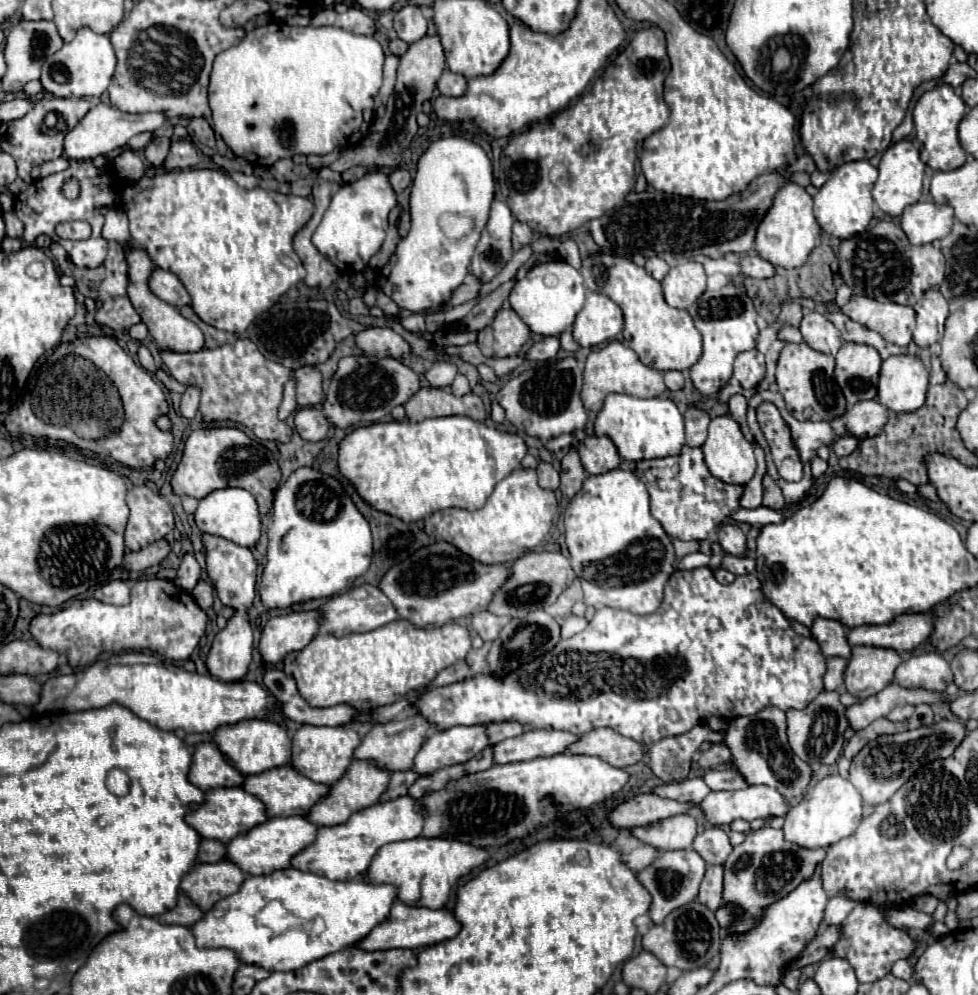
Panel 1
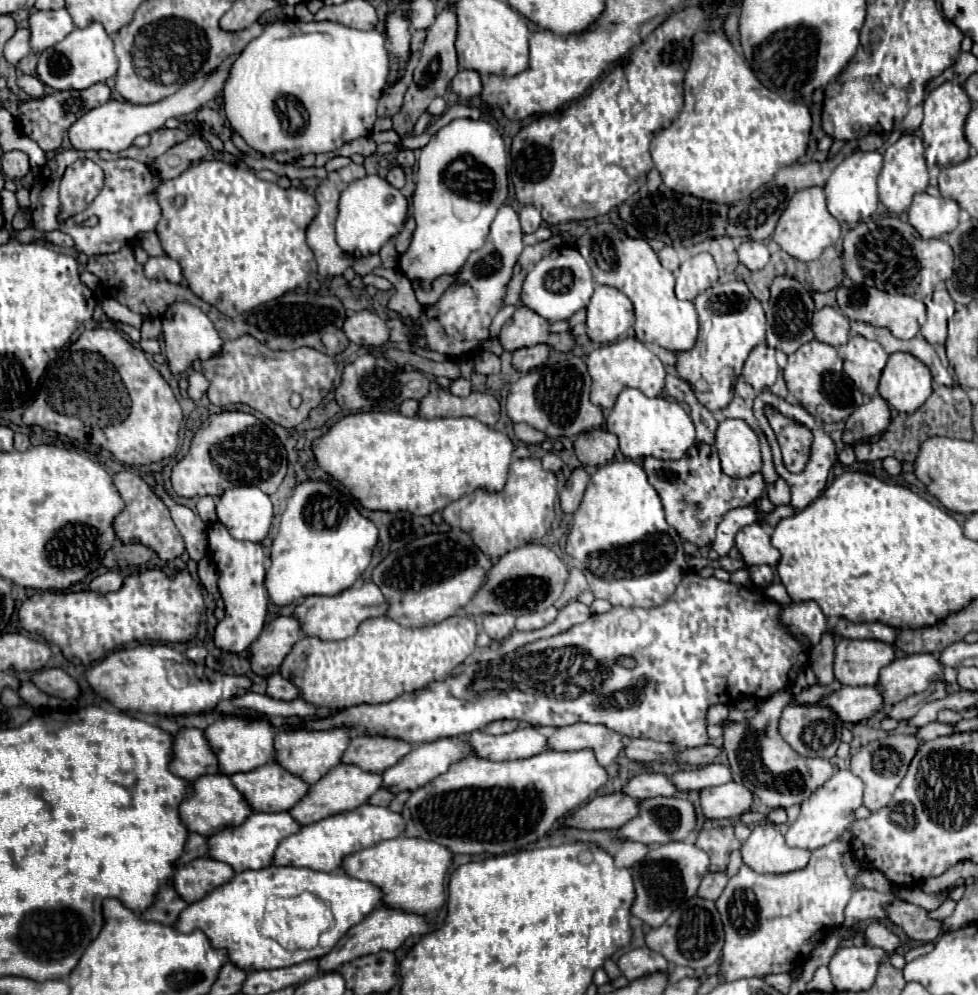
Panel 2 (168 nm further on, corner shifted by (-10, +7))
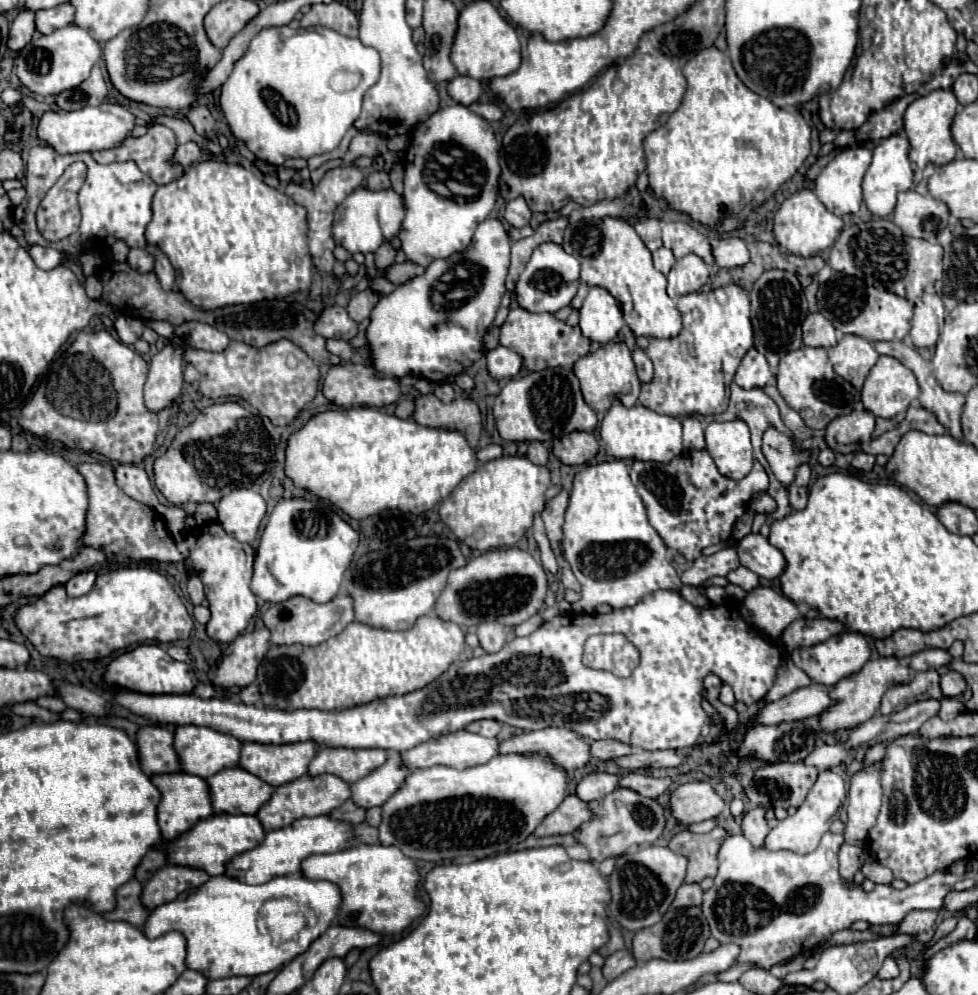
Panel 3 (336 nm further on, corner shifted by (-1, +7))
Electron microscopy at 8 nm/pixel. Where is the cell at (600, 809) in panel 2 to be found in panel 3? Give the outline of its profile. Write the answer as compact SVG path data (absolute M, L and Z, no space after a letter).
M576 794L566 796L566 800L550 814L542 824L534 830L534 836L554 836L554 834L572 834L580 828L580 824L592 820L594 814L586 802L582 802Z

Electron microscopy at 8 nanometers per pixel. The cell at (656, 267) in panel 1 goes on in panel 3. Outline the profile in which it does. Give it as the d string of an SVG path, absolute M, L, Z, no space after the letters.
M660 248L660 250L656 250L656 252L652 254L652 260L654 260L654 266L656 266L662 274L668 274L676 258L674 258L674 254L672 254L668 248Z

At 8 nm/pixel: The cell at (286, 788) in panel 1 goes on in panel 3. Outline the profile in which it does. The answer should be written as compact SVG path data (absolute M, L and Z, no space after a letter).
M226 768L206 780L210 784L212 804L218 814L256 814L276 792L258 776L244 768Z

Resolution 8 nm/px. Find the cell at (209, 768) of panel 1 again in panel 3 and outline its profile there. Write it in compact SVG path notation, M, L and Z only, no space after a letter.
M144 726L138 732L138 754L142 770L150 776L182 772L174 750L174 732L166 726Z

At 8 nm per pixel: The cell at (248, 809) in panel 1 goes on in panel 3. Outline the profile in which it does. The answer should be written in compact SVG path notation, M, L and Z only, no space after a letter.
M176 772L170 776L152 776L150 780L162 792L162 802L158 806L158 824L160 824L164 838L174 840L176 836L182 836L184 832L188 832L196 822L214 814L210 788L208 788L208 782L204 778L192 776L186 772Z

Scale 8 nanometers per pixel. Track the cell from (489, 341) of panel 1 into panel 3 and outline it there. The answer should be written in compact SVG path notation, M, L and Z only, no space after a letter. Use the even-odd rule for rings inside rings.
M512 306L506 322L500 328L500 346L506 346L518 352L524 360L524 368L542 370L542 368L572 368L574 362L588 354L590 340L586 340L578 326L568 326L566 322L556 320L552 314L532 314L520 306ZM572 340L574 340L574 356L572 356Z

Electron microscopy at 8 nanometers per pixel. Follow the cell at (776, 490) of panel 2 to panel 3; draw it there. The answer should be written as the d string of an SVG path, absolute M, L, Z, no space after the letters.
M758 492L750 500L750 510L752 512L766 512L766 514L770 514L770 512L774 512L774 508L776 508L776 500L768 492Z

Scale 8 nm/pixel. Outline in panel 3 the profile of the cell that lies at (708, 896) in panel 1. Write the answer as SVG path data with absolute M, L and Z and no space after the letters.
M682 884L676 892L676 900L674 906L682 908L682 906L700 906L702 904L702 888L700 884Z

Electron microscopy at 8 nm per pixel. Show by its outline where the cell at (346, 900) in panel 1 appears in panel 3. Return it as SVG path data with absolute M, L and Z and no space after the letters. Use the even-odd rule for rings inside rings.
M304 874L276 876L264 884L246 884L232 876L212 876L202 888L194 892L182 892L178 900L162 904L152 910L144 926L146 936L158 938L166 932L178 930L186 936L188 956L186 964L192 970L202 972L206 978L228 978L228 976L260 976L270 970L278 970L292 962L296 956L304 954L310 944L332 926L342 904L340 886L328 880L310 880ZM272 898L290 898L300 906L308 906L316 914L316 926L306 926L300 930L296 940L276 942L272 934L264 928L262 904Z

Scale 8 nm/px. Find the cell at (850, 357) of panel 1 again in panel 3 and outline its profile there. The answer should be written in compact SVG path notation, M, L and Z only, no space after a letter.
M844 334L842 340L828 350L828 356L834 364L834 372L838 372L838 376L848 380L856 390L860 390L880 354L866 338Z

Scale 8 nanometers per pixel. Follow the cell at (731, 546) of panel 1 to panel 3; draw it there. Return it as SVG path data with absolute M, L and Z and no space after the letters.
M760 532L746 534L742 540L736 542L736 552L740 558L740 564L752 572L756 572L760 578L774 580L782 574L786 560L778 548L774 548Z

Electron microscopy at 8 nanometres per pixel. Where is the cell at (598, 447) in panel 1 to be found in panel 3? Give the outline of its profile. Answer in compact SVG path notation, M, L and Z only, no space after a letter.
M570 432L554 442L554 454L562 464L586 464L598 454L592 432Z

